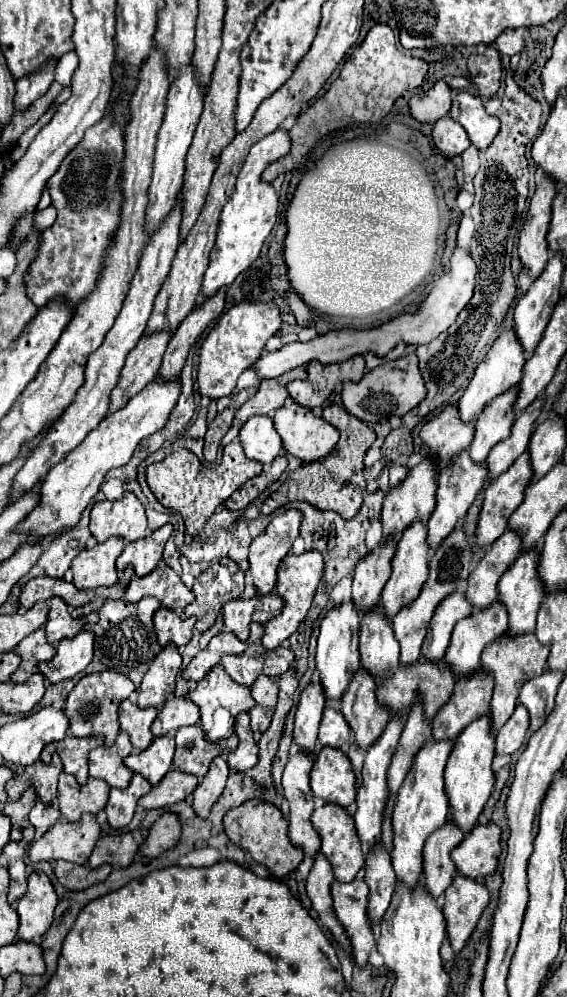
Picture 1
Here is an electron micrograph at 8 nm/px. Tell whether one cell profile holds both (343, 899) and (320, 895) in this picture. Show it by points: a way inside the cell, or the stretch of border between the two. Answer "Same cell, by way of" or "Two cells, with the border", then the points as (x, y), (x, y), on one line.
Two cells, with the border (335, 880), (331, 886), (333, 912), (336, 912), (337, 920), (340, 920), (340, 923), (344, 925), (345, 932), (349, 935), (353, 958)

